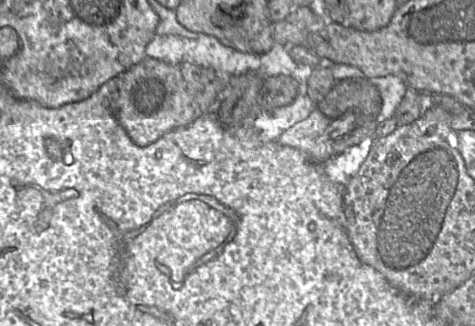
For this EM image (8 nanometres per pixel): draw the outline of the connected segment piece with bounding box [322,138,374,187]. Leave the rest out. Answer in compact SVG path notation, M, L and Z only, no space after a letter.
M373 138L363 139L343 153L335 155L322 164L324 174L335 184L345 187L367 158Z

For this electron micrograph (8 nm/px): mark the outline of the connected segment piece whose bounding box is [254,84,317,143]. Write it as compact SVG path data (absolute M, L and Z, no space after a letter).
M299 84L299 93L290 104L271 111L260 109L254 128L261 141L275 142L285 131L305 120L316 107L307 94L307 85Z

